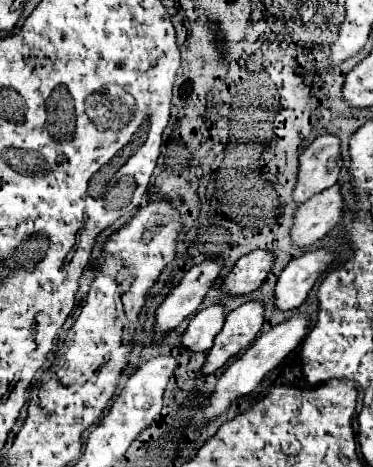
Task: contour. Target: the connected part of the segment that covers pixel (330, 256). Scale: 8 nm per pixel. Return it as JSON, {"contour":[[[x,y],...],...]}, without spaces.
{"contour":[[[316,248],[290,260],[276,282],[276,306],[280,310],[300,306],[316,280],[334,264],[334,260],[336,252],[328,248]]]}

